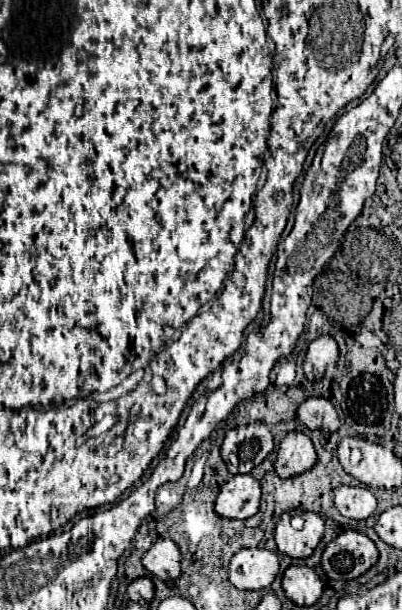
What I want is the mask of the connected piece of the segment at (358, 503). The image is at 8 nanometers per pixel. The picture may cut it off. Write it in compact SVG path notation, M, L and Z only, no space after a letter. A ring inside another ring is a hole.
M338 487L334 497L336 509L348 519L368 519L376 511L376 497L368 487Z

